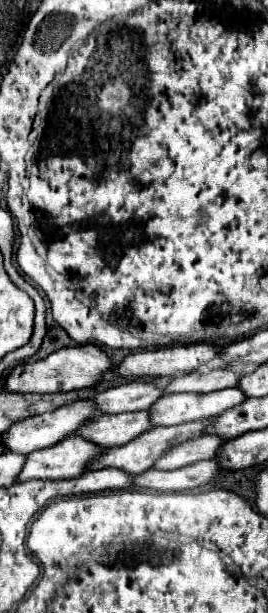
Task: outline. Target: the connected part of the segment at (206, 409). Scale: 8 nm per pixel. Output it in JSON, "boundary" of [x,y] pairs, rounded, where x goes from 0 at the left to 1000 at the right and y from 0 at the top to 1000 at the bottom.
{"boundary":[[[840,633],[780,643],[616,643],[556,666],[563,692],[653,695],[713,685],[817,679],[907,653],[914,643],[892,633]]]}

